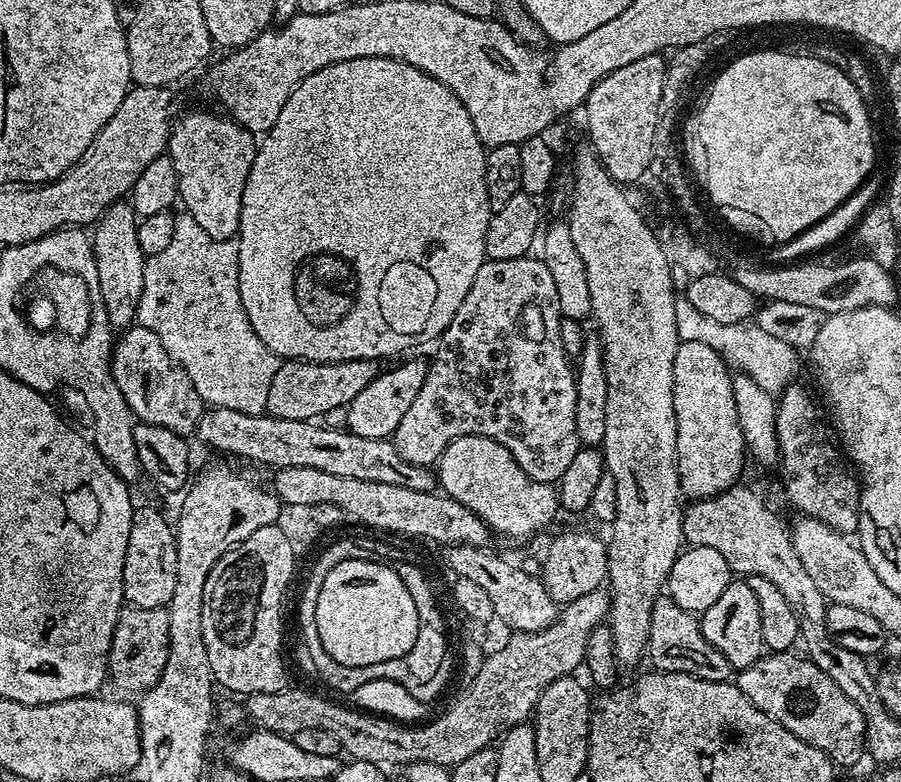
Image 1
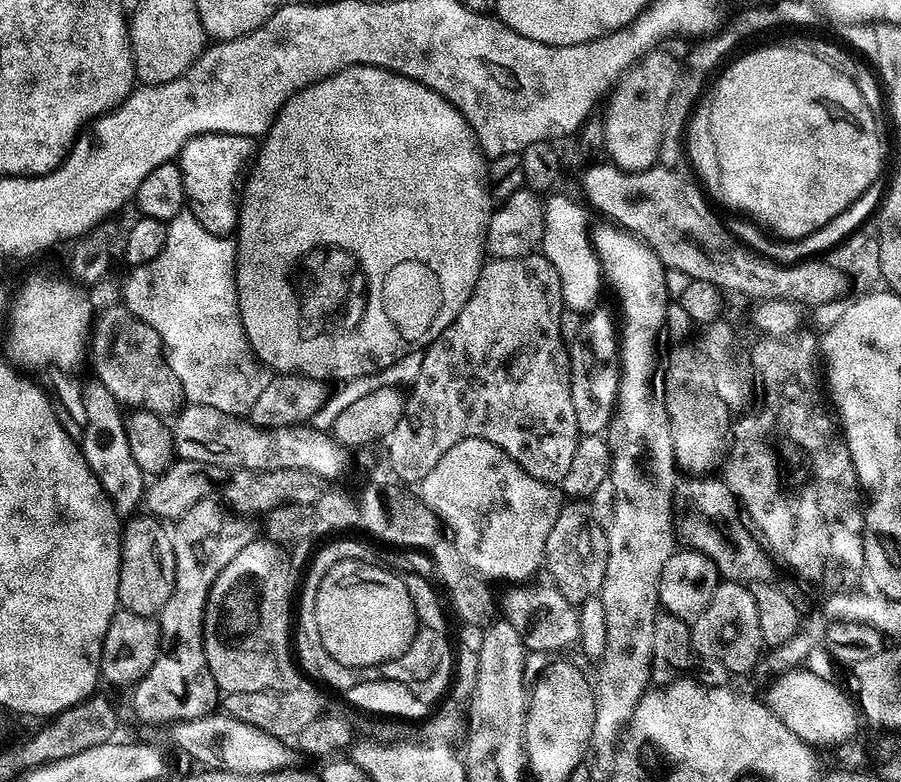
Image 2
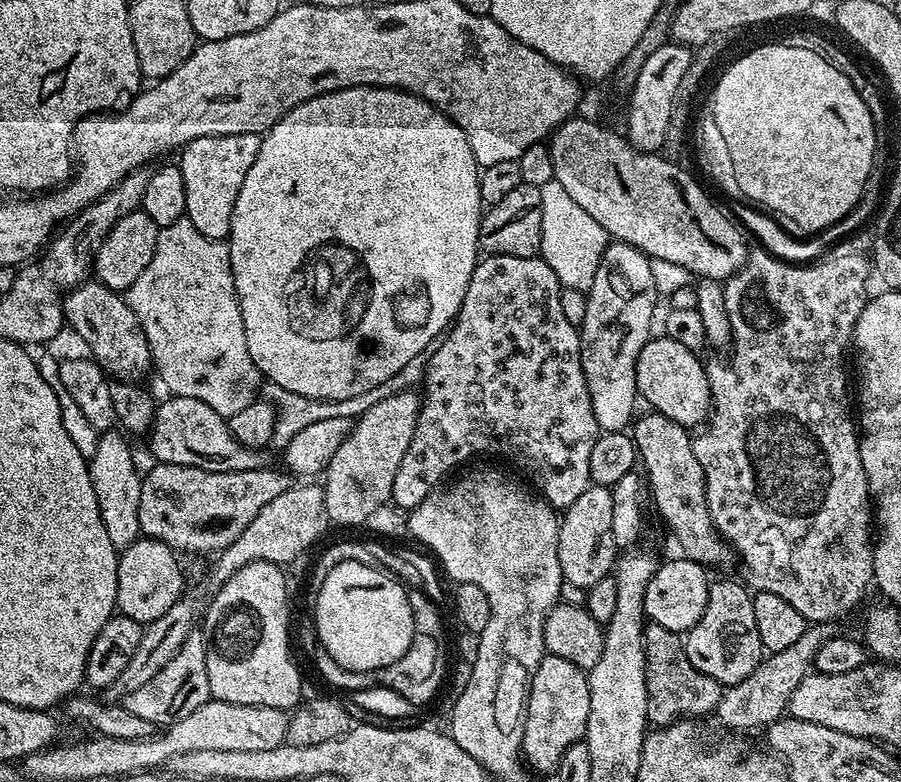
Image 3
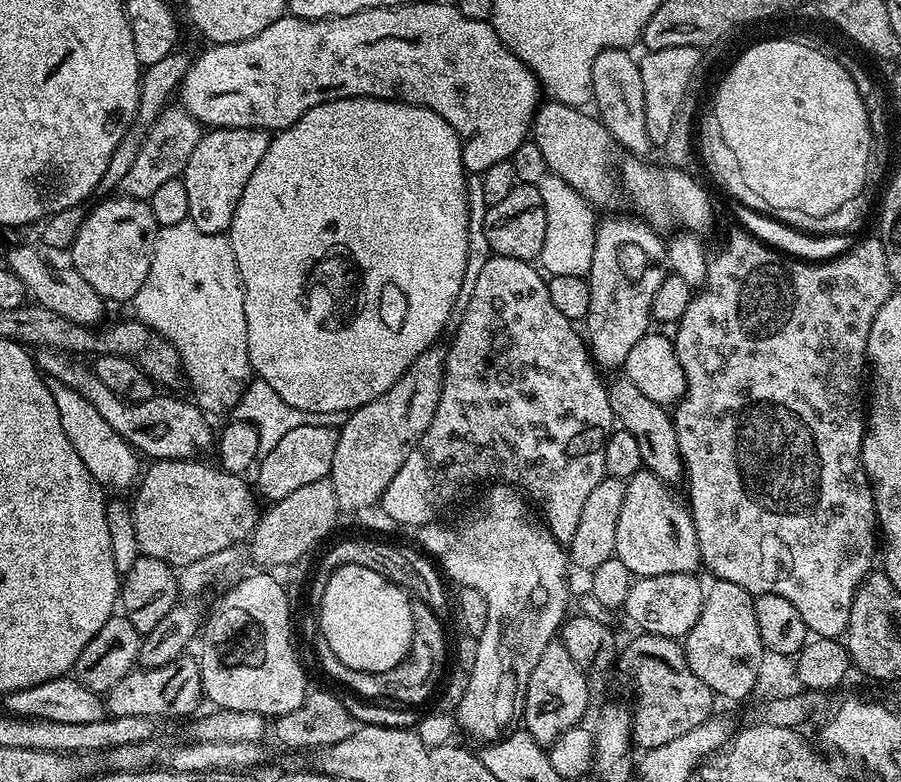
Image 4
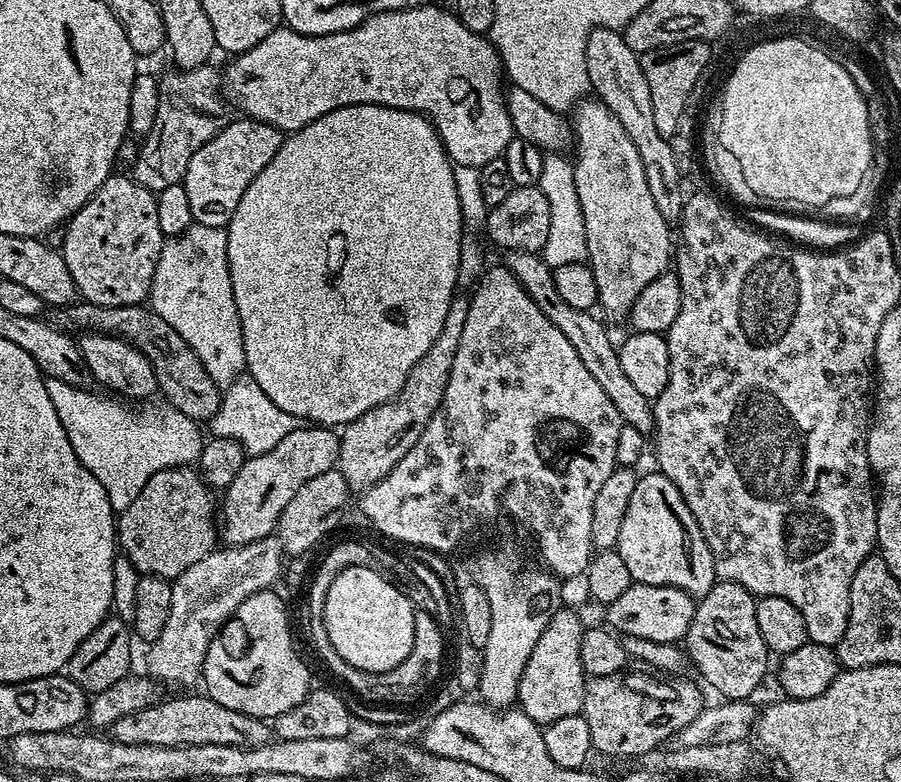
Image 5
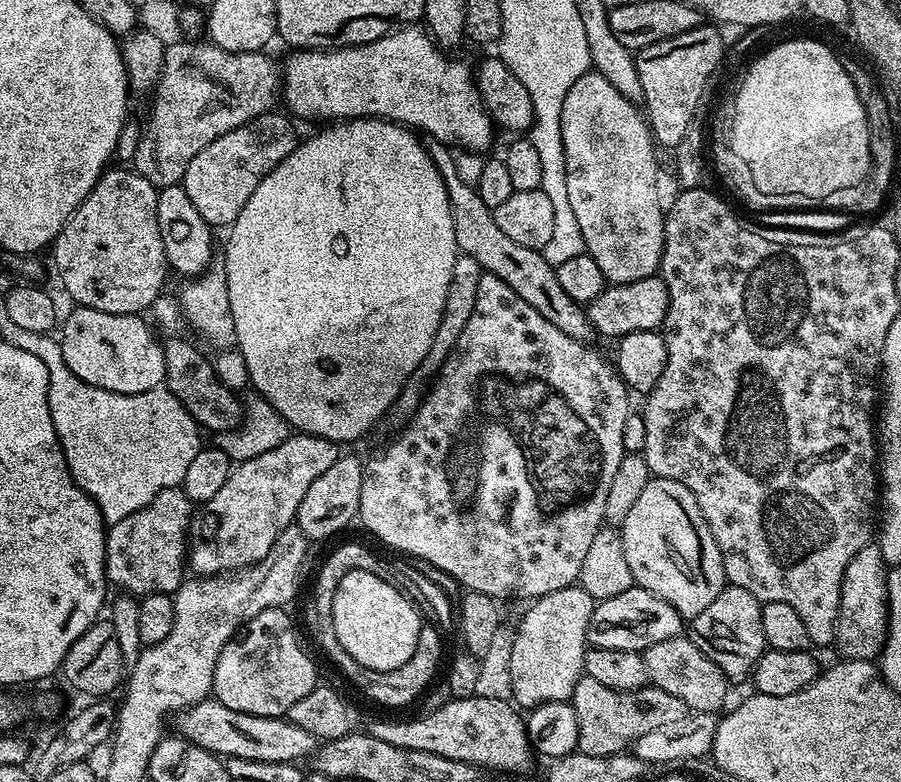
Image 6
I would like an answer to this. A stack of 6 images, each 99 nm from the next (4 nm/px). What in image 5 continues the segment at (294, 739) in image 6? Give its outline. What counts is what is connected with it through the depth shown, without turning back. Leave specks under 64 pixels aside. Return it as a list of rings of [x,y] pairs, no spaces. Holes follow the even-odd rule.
[[[176,694],[173,700],[161,698],[146,710],[137,710],[135,714],[126,714],[118,718],[110,729],[111,739],[126,746],[238,746],[253,748],[269,743],[270,728],[263,720],[250,714],[238,714],[238,710],[229,710],[218,706],[207,694]]]

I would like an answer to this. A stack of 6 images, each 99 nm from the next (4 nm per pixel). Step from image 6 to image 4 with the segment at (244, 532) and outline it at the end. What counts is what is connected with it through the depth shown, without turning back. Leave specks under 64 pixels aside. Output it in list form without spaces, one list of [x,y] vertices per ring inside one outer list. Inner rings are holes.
[[[299,426],[287,432],[279,439],[274,450],[259,457],[258,467],[255,469],[255,491],[261,497],[264,495],[265,501],[275,502],[286,498],[286,494],[294,494],[294,490],[307,486],[310,482],[325,479],[331,470],[336,437],[337,429],[326,426]]]

